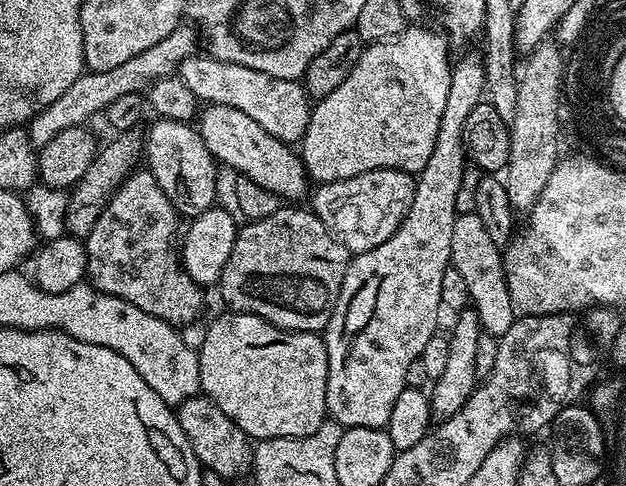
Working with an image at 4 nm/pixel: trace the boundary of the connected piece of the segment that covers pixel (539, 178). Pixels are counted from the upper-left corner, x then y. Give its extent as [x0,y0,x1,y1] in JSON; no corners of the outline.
[503,40,566,215]

